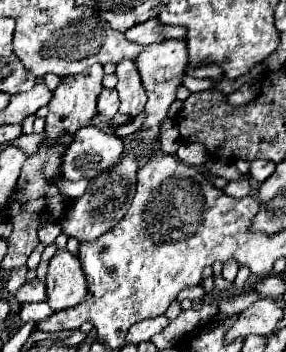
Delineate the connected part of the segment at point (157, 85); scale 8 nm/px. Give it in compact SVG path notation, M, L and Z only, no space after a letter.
M165 39L161 43L153 43L153 45L147 45L139 55L137 55L137 71L141 73L141 81L143 81L143 87L149 95L149 101L145 105L145 119L143 119L143 125L139 129L139 135L143 139L145 145L153 145L159 137L159 131L161 131L161 123L163 119L167 117L167 111L171 107L171 103L175 101L175 91L177 91L177 85L181 85L181 79L185 75L185 69L187 69L187 45L183 39Z

